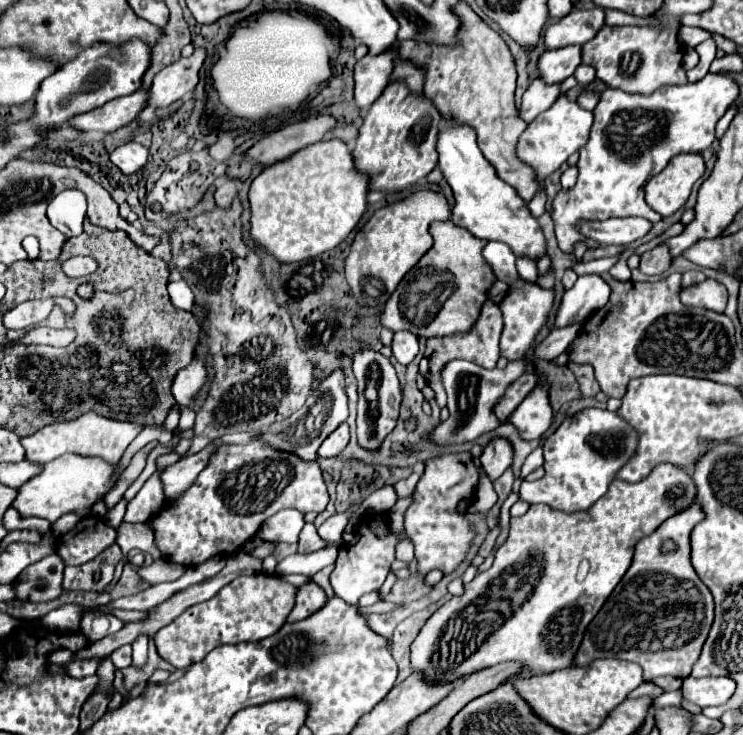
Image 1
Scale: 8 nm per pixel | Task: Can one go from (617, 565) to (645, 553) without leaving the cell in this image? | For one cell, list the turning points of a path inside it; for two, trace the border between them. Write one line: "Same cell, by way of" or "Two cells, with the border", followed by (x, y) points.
Two cells, with the border (604, 603), (630, 568), (636, 545), (644, 537), (654, 533), (667, 520)

